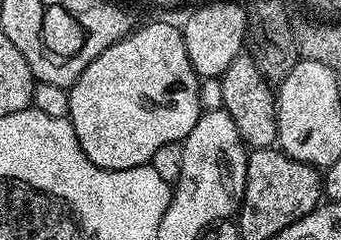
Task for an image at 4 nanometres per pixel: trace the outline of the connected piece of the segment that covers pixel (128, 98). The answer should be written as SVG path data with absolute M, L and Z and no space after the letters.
M147 23L144 27L136 26L131 34L126 35L121 41L109 45L109 49L105 49L105 53L93 57L93 61L89 61L89 65L85 65L85 73L81 73L81 77L77 77L77 81L67 91L67 100L69 101L67 118L71 120L73 133L77 133L77 141L85 153L85 157L89 157L89 161L93 161L93 165L97 165L106 171L146 167L150 164L153 153L157 153L157 149L161 149L161 145L180 142L191 132L193 125L197 125L201 114L199 86L201 86L199 74L189 65L189 53L185 53L182 30L176 24L174 27L171 23Z

